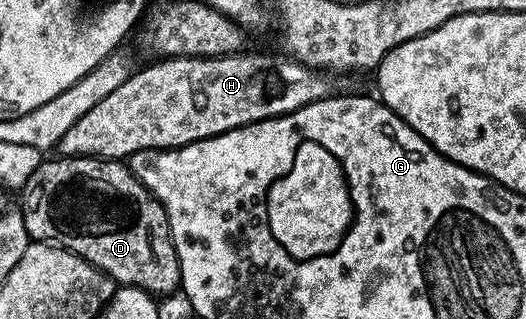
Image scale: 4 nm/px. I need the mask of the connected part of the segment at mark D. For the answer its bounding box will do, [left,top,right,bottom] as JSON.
[21,156,180,296]

